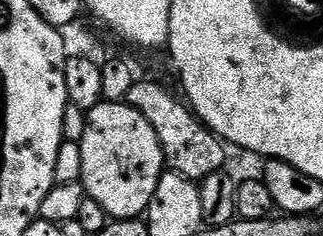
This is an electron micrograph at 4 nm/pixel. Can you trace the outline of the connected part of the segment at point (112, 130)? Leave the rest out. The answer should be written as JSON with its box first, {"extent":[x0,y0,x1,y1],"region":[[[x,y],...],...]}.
{"extent":[81,101,165,219],"region":[[[101,101],[86,111],[87,127],[81,148],[81,185],[86,197],[97,200],[101,208],[105,208],[108,219],[138,218],[146,215],[147,206],[153,200],[153,192],[157,192],[157,184],[165,172],[163,149],[157,140],[157,132],[153,132],[149,120],[141,116],[141,112],[128,106],[126,102]]]}

